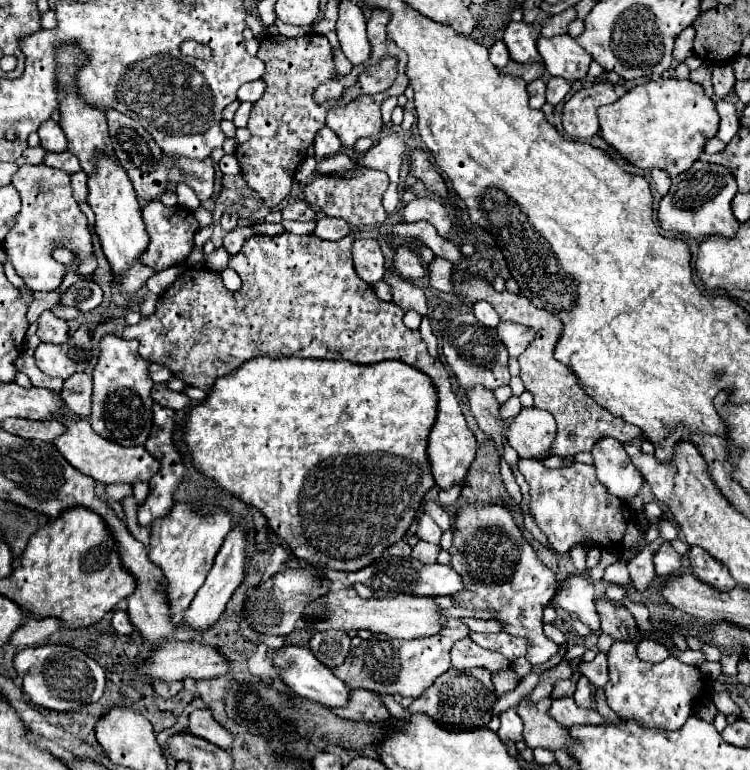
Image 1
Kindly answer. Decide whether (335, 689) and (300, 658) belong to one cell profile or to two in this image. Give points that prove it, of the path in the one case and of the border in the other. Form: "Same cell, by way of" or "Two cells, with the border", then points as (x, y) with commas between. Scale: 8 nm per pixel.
Same cell, by way of (311, 679)

